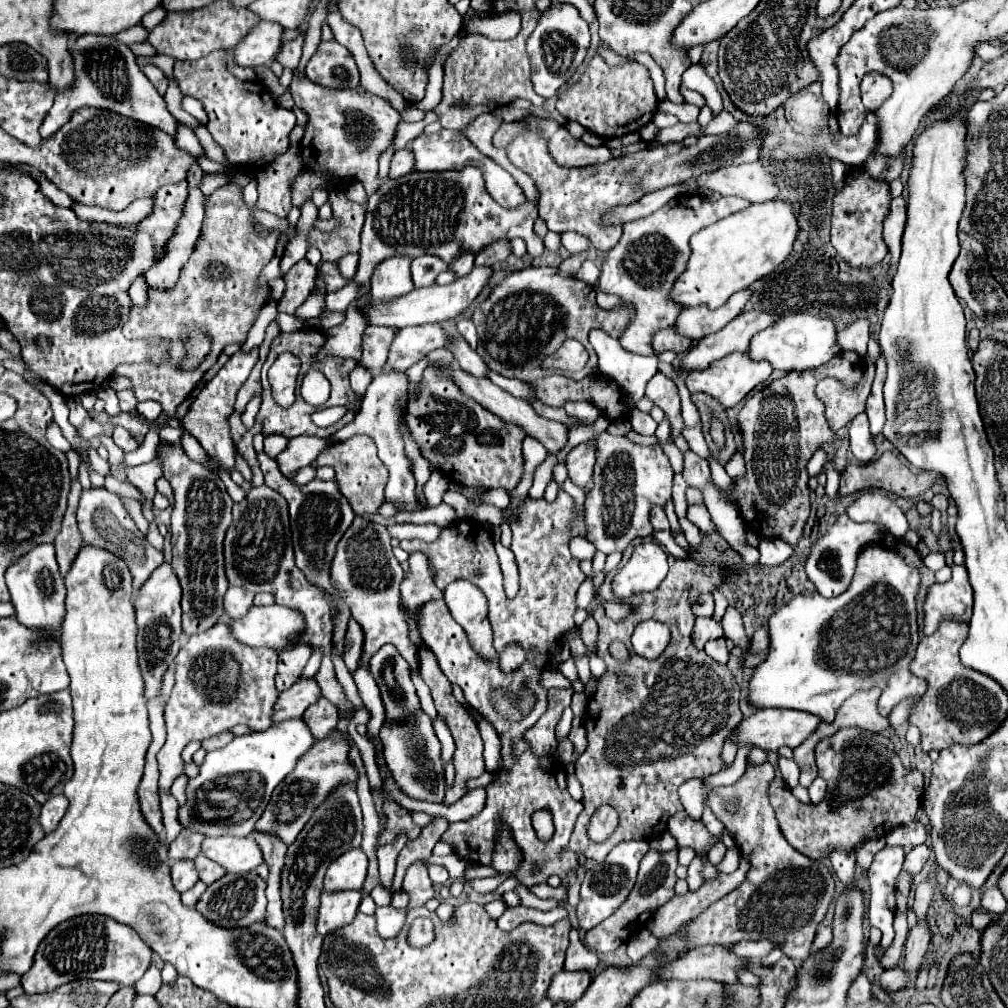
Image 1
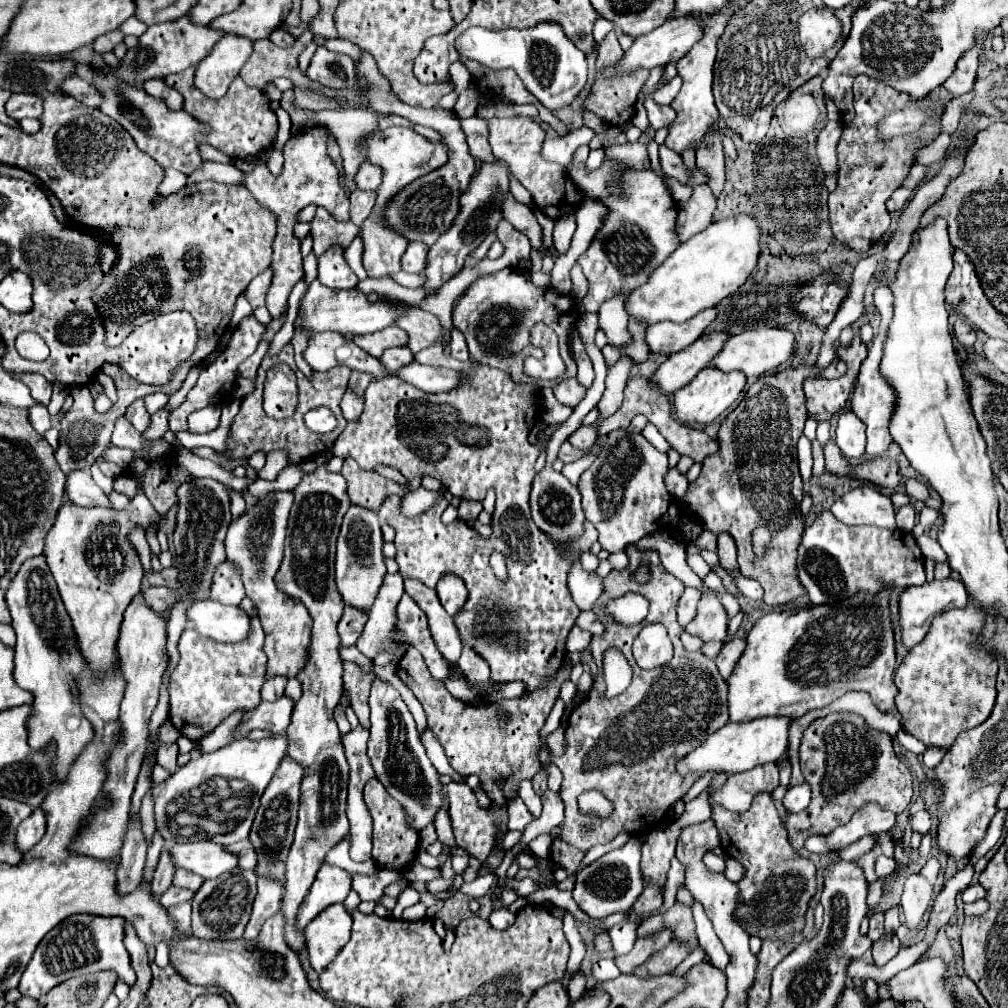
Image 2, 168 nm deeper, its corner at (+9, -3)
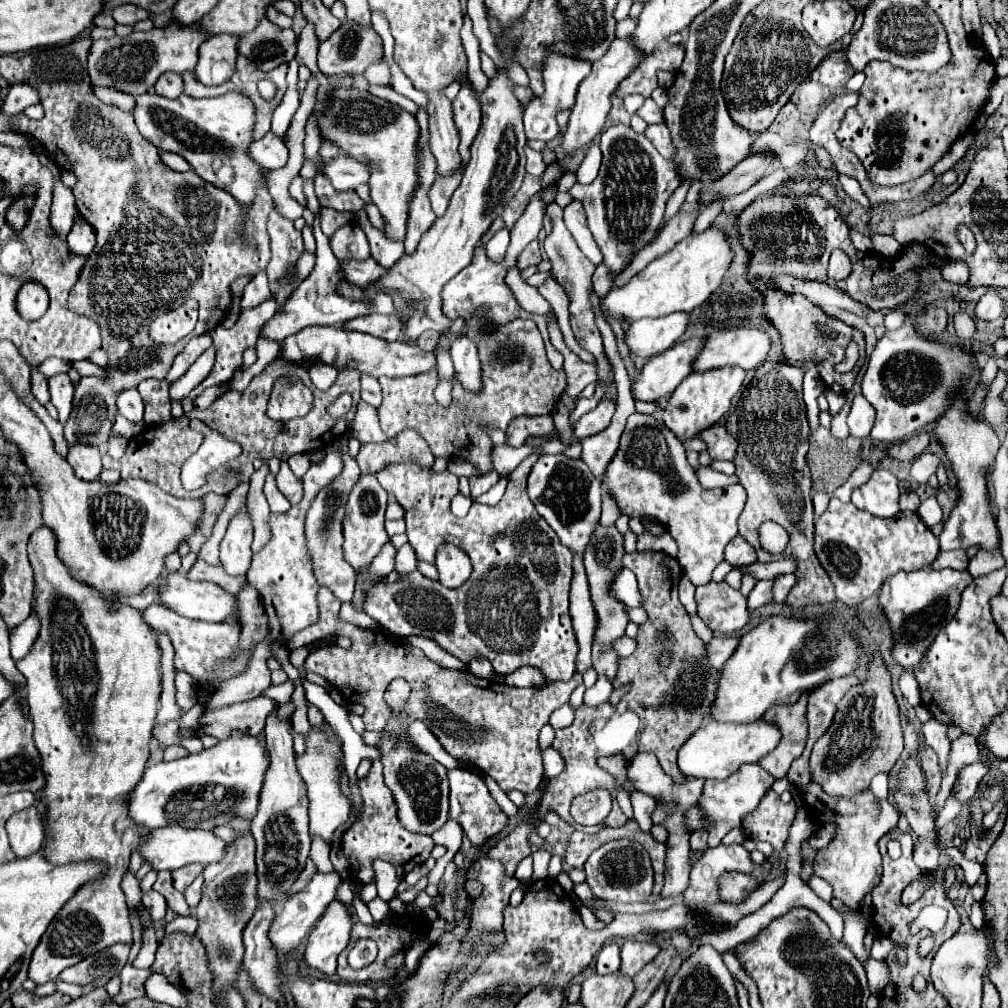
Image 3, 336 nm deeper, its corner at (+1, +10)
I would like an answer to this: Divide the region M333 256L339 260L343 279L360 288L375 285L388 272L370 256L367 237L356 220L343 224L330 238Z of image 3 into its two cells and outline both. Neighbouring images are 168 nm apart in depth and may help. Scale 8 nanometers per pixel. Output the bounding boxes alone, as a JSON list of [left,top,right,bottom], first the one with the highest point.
[[330,220,370,260],[339,256,388,288]]

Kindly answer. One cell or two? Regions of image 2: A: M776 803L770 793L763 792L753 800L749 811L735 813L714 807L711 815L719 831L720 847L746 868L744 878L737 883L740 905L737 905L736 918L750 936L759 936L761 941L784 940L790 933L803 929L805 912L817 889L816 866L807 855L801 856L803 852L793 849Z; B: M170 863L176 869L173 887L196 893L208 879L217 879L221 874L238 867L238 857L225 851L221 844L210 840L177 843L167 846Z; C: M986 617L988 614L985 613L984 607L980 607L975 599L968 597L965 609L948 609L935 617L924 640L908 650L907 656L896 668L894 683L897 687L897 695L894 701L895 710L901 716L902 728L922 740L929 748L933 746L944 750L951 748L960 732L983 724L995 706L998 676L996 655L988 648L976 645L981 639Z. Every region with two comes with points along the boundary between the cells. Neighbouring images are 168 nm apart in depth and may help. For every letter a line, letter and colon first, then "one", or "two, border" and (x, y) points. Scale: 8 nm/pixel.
A: one
B: two, border (176, 869), (183, 868), (192, 871), (204, 880)
C: one

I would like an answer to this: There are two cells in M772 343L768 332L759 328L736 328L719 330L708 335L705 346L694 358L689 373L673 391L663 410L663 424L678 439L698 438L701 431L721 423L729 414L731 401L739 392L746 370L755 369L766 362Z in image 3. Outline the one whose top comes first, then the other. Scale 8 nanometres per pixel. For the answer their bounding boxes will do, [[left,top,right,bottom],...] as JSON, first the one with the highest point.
[[692,328,772,372],[663,366,746,439]]

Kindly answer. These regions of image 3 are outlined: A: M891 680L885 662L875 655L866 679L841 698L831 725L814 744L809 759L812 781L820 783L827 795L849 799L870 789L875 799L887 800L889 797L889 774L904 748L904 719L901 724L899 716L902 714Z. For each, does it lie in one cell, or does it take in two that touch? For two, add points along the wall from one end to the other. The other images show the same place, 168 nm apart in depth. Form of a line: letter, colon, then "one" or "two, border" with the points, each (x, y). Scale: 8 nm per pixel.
A: two, border (888, 776), (884, 772), (879, 772), (869, 782), (868, 788)

